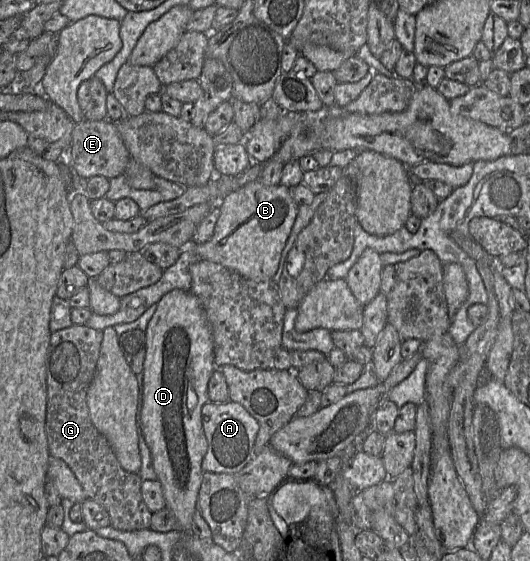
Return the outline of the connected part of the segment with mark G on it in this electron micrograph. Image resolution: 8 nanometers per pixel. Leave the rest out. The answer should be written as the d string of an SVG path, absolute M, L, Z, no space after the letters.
M73 324L68 328L51 333L46 359L47 409L45 430L50 457L64 461L82 486L87 499L103 506L110 517L110 525L122 531L150 528L152 512L143 501L141 485L143 480L137 473L125 471L117 461L106 440L94 427L86 403L87 391L94 378L103 331L83 325Z

